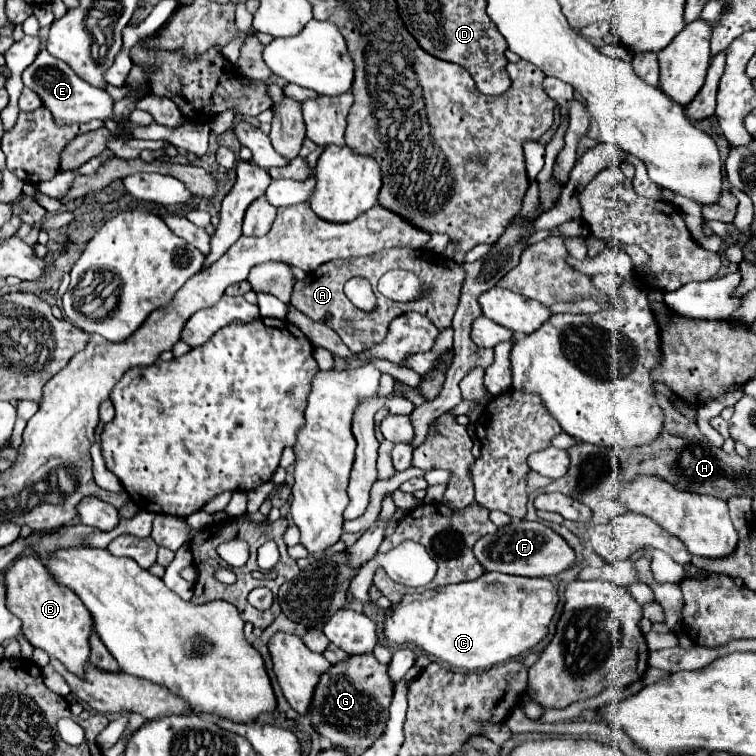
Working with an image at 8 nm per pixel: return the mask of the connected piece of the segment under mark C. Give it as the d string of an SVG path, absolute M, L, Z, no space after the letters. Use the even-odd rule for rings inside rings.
M485 572L477 580L447 584L423 594L405 594L383 614L383 642L387 648L417 648L455 668L485 670L517 658L547 636L549 622L559 602L557 588L547 578L523 578L501 572Z

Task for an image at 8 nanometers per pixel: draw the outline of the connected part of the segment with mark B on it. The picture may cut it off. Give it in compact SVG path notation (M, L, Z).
M33 556L17 558L3 576L7 608L23 622L25 638L33 646L43 648L49 656L59 658L69 672L83 674L83 668L89 662L89 634L93 630L93 618L77 594L71 588L57 584L47 566Z

